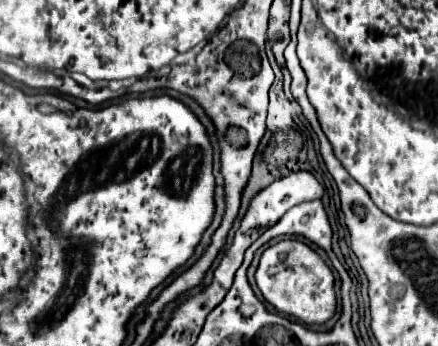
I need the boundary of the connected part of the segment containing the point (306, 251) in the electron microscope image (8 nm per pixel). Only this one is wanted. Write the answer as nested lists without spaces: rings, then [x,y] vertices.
[[[284,240],[270,246],[256,270],[256,284],[262,296],[280,312],[298,318],[304,324],[322,324],[332,318],[336,310],[334,276],[324,260],[306,244],[298,240]]]

